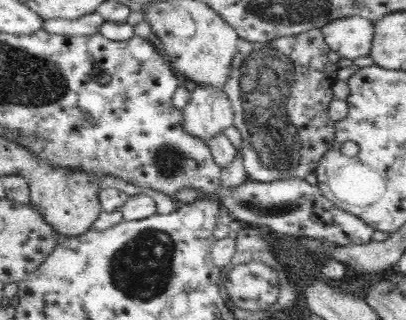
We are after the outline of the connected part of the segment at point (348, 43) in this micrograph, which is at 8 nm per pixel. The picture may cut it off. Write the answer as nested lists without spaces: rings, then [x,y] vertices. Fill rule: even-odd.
[[[361,16],[335,19],[319,28],[327,46],[343,58],[368,56],[374,23]]]

